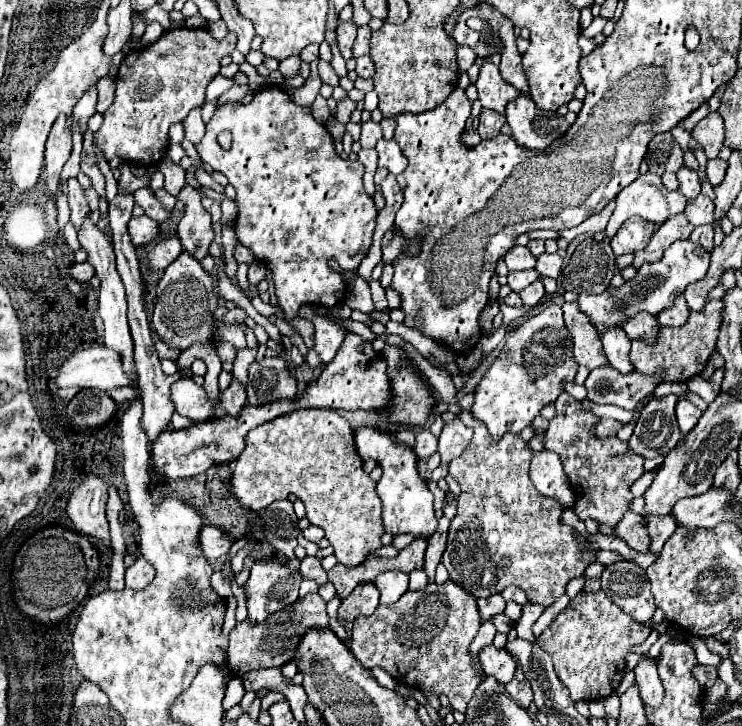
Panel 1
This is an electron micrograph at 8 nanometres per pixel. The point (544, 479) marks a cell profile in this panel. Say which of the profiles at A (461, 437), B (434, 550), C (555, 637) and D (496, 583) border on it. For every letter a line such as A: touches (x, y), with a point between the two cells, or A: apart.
A: apart
B: apart
C: apart
D: touches (538, 490)

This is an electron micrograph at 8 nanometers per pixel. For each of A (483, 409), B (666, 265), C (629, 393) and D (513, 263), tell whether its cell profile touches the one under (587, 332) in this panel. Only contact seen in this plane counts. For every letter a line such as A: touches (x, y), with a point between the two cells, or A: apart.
A: touches (569, 334)
B: touches (587, 316)
C: touches (600, 366)
D: apart

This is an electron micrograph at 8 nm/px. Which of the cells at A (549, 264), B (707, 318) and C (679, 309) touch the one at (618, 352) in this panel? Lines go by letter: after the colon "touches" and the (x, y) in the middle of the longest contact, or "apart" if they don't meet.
A: apart
B: touches (630, 358)
C: apart

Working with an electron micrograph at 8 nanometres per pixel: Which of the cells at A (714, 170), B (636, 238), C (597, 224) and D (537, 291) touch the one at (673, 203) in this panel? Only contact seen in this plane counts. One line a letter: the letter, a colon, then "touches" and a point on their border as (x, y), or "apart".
A: apart
B: touches (635, 216)
C: touches (611, 215)
D: apart

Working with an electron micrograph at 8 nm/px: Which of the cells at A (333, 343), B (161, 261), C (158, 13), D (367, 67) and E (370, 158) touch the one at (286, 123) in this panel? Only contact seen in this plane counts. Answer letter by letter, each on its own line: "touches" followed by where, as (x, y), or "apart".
A: touches (302, 306)
B: apart
C: apart
D: apart
E: touches (362, 179)

